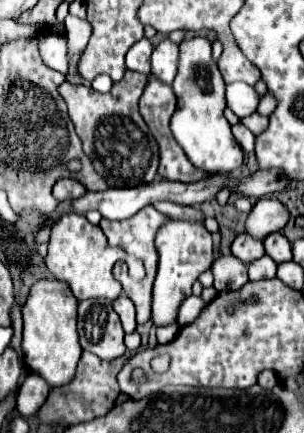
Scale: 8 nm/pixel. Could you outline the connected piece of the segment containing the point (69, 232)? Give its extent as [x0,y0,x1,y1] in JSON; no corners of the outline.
[45,213,125,301]

